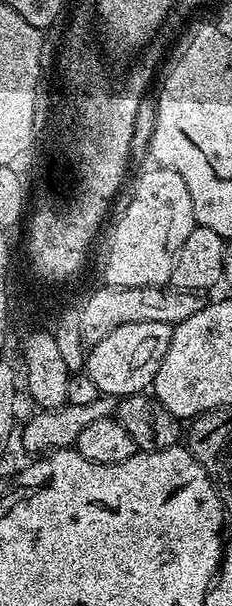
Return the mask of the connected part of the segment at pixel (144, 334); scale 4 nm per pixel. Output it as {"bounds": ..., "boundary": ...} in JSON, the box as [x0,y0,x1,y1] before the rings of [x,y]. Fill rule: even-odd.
{"bounds":[84,321,174,397],"boundary":[[[139,321],[113,327],[96,340],[98,343],[94,347],[92,344],[88,348],[84,370],[91,381],[95,381],[100,394],[124,397],[148,392],[171,345],[173,329],[174,324],[163,321]]]}

